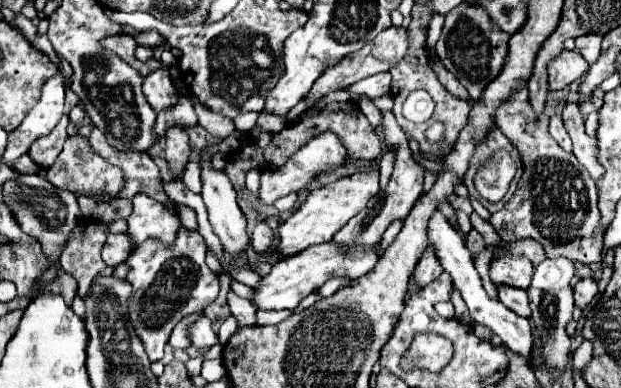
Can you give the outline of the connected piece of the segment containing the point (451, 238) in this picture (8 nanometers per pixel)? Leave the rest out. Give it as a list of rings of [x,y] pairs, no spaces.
[[[434,213],[434,217],[430,219],[430,225],[428,225],[428,233],[430,233],[430,245],[438,245],[438,259],[442,261],[444,271],[450,273],[454,287],[460,289],[462,299],[468,305],[472,321],[490,327],[512,351],[518,351],[530,363],[530,347],[532,347],[532,337],[530,337],[532,325],[530,325],[530,321],[516,315],[516,313],[512,313],[500,301],[492,301],[488,297],[488,293],[482,287],[482,279],[480,279],[480,275],[478,275],[478,271],[476,271],[476,267],[472,263],[470,251],[466,249],[466,245],[462,241],[462,237],[458,235],[458,231],[448,225],[448,221],[446,221],[446,217],[442,213]]]

